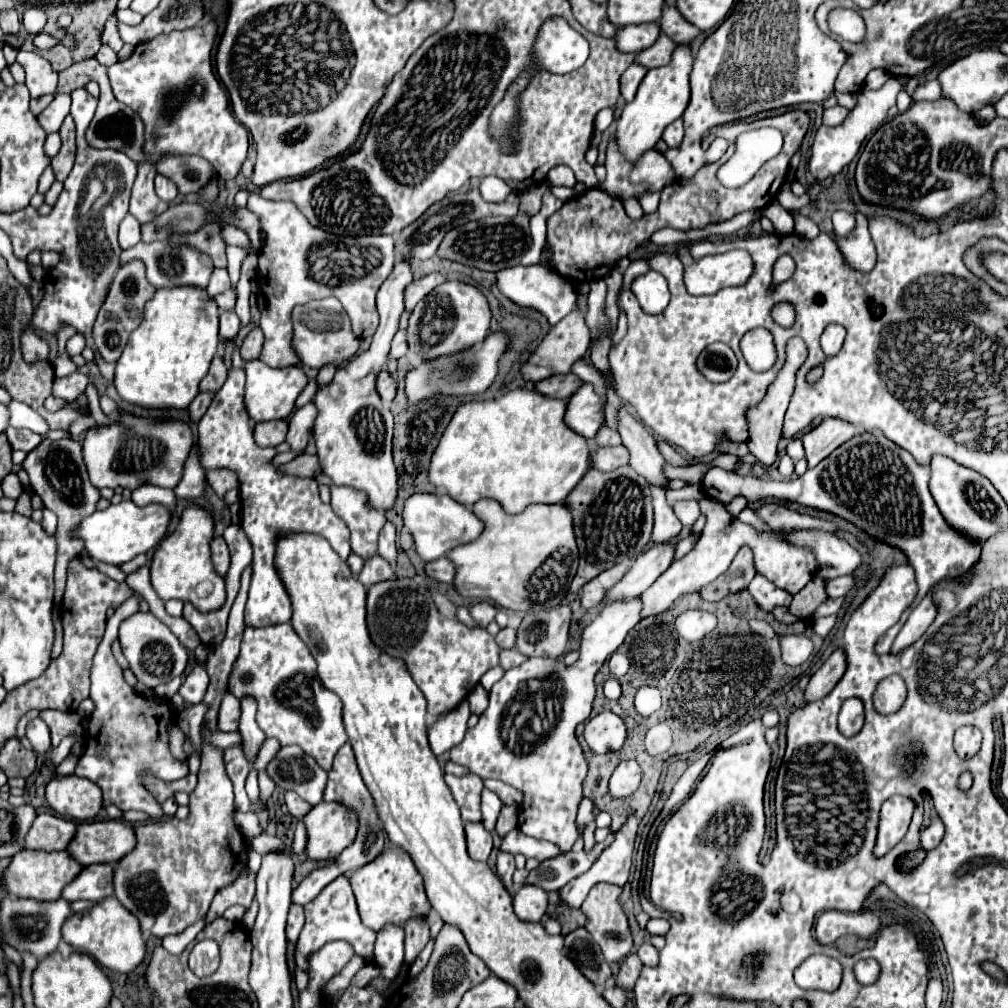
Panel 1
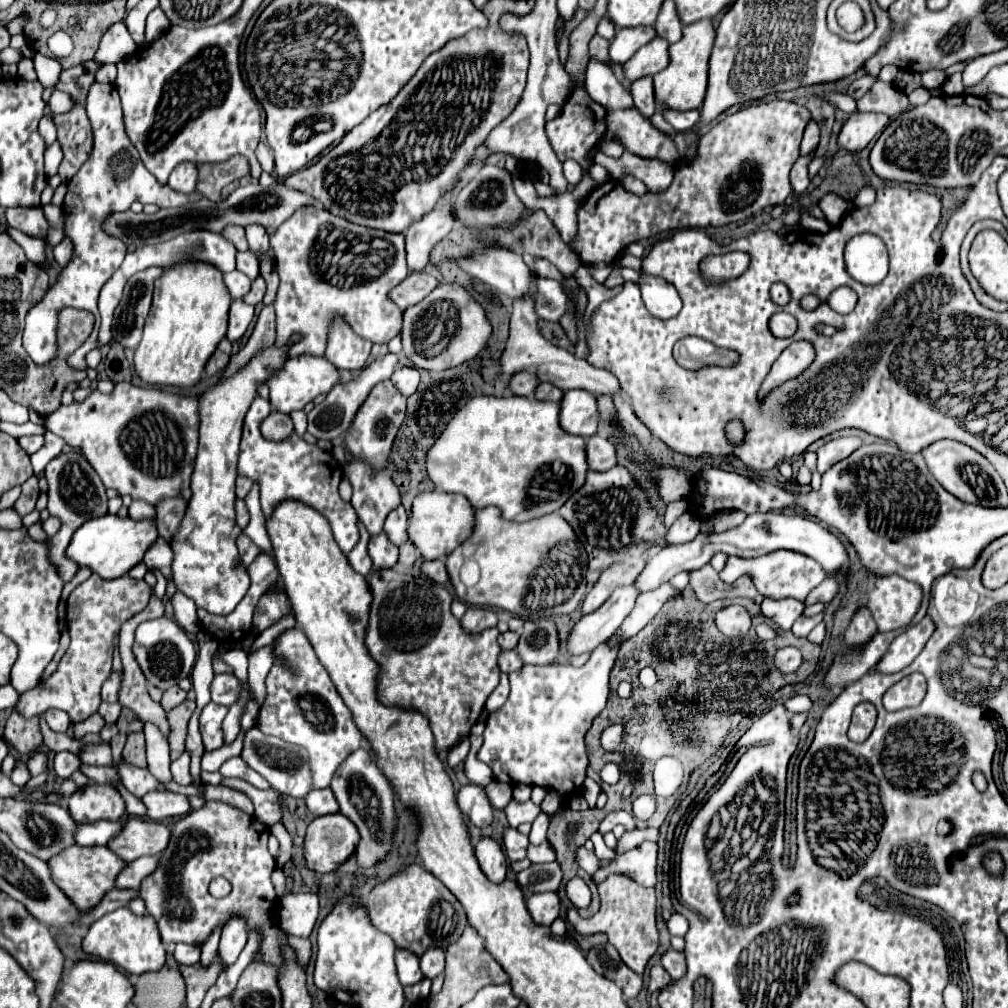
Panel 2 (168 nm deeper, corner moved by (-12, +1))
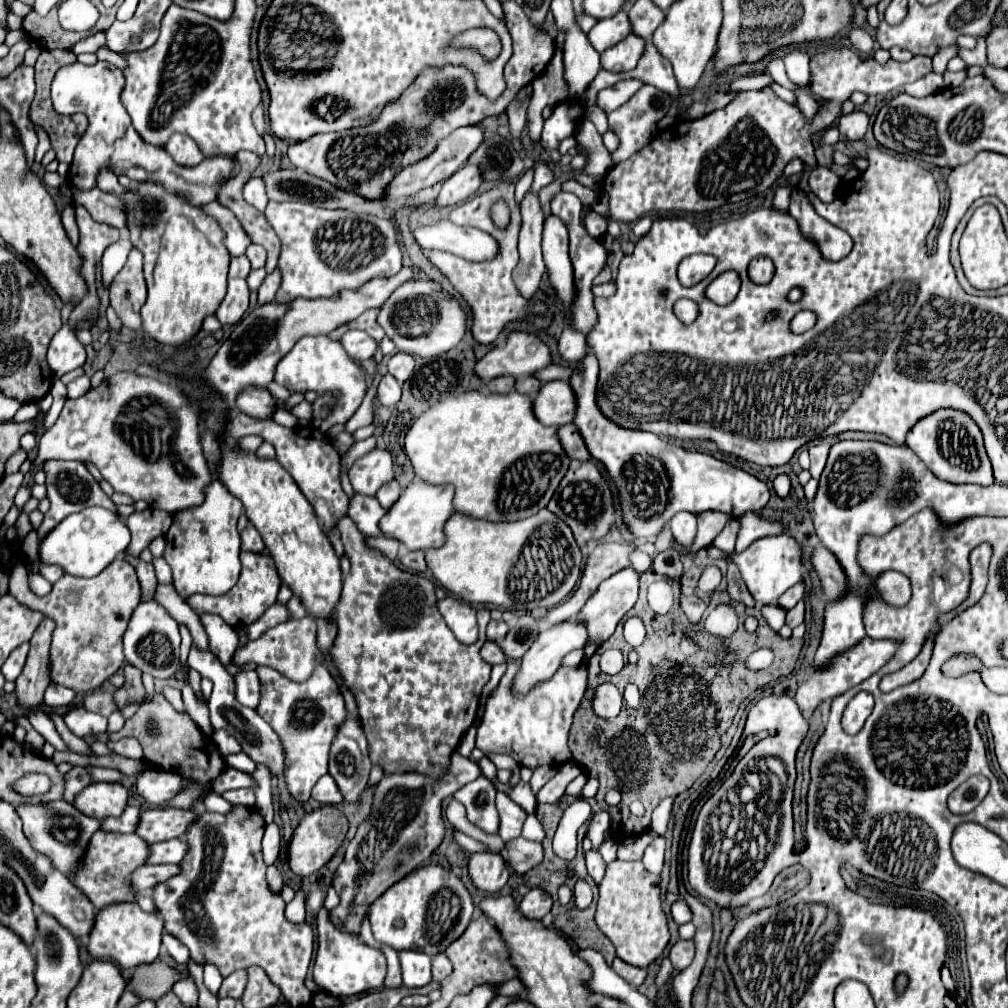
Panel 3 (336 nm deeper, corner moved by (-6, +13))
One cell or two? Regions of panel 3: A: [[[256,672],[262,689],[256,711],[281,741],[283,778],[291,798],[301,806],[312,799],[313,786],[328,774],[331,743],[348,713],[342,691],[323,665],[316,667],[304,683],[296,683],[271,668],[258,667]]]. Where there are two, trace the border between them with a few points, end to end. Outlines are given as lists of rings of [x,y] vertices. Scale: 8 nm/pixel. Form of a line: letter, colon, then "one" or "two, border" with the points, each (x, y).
A: one

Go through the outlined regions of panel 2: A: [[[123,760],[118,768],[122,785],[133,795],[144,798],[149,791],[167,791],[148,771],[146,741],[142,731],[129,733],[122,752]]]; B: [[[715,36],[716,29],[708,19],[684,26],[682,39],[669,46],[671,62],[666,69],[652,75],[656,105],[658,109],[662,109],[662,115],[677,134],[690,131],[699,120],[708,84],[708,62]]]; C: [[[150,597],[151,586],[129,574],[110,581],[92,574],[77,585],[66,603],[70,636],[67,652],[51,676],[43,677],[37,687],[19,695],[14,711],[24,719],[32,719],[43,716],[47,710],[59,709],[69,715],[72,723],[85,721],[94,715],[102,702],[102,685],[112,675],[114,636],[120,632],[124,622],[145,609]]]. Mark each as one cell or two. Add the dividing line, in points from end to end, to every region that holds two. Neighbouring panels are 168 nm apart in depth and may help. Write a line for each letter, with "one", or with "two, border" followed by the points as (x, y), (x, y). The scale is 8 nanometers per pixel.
A: two, border (124, 761), (136, 766), (147, 768)
B: two, border (662, 109), (668, 107), (677, 110), (693, 108), (699, 110)
C: one

